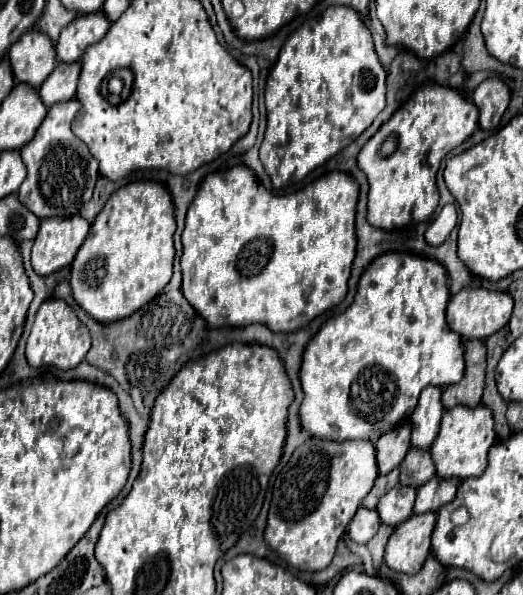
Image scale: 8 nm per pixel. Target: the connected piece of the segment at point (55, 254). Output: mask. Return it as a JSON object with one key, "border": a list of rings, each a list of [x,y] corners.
{"border":[[[80,214],[62,220],[42,220],[32,246],[32,268],[36,274],[48,276],[72,264],[88,230],[90,222]]]}

